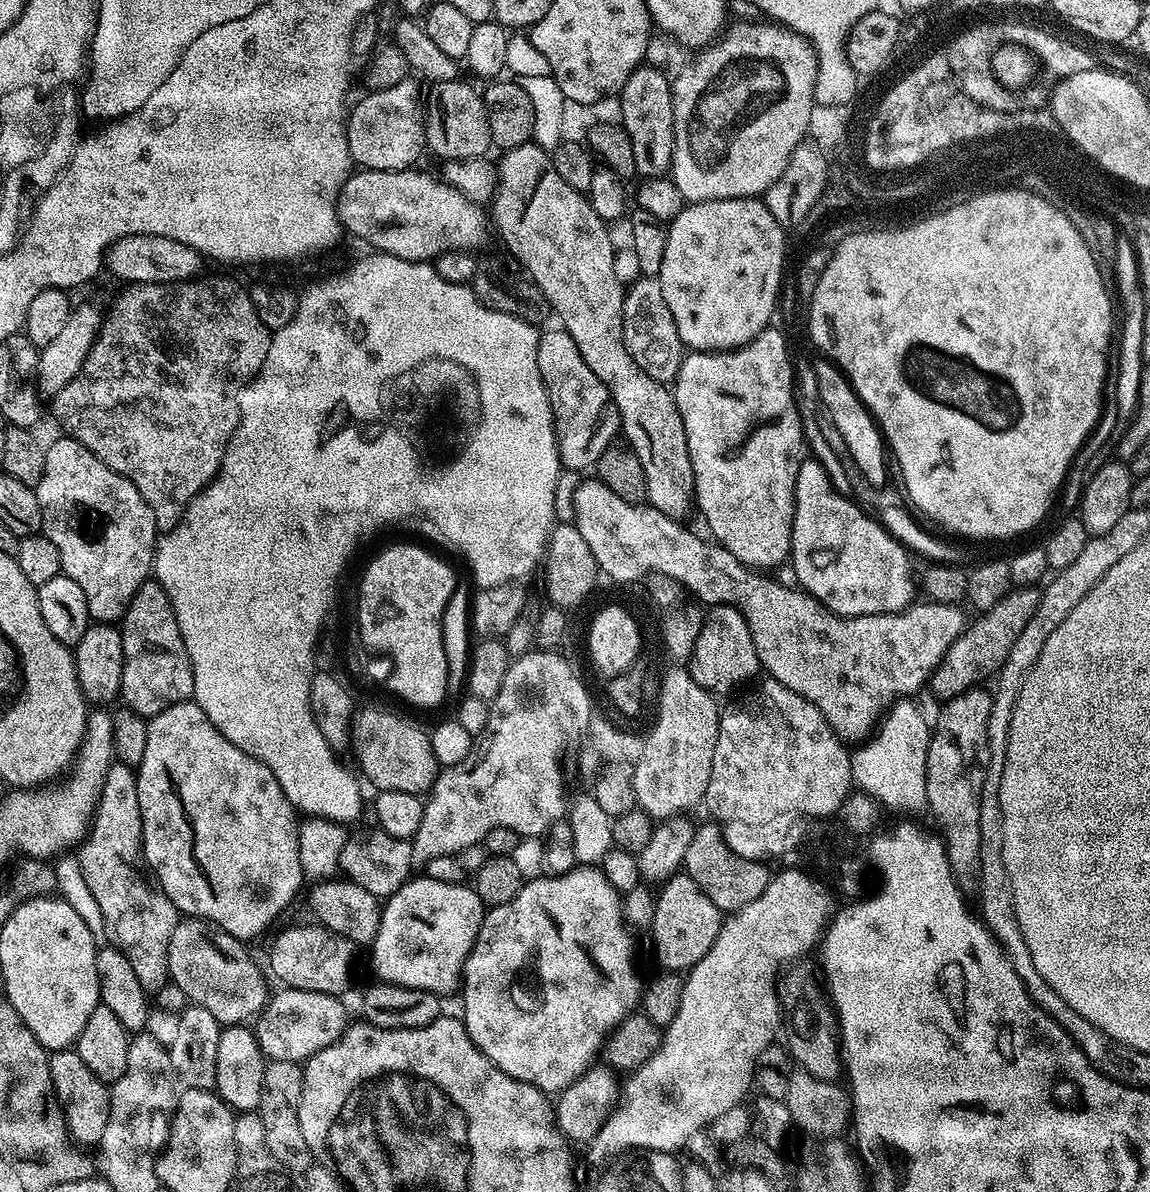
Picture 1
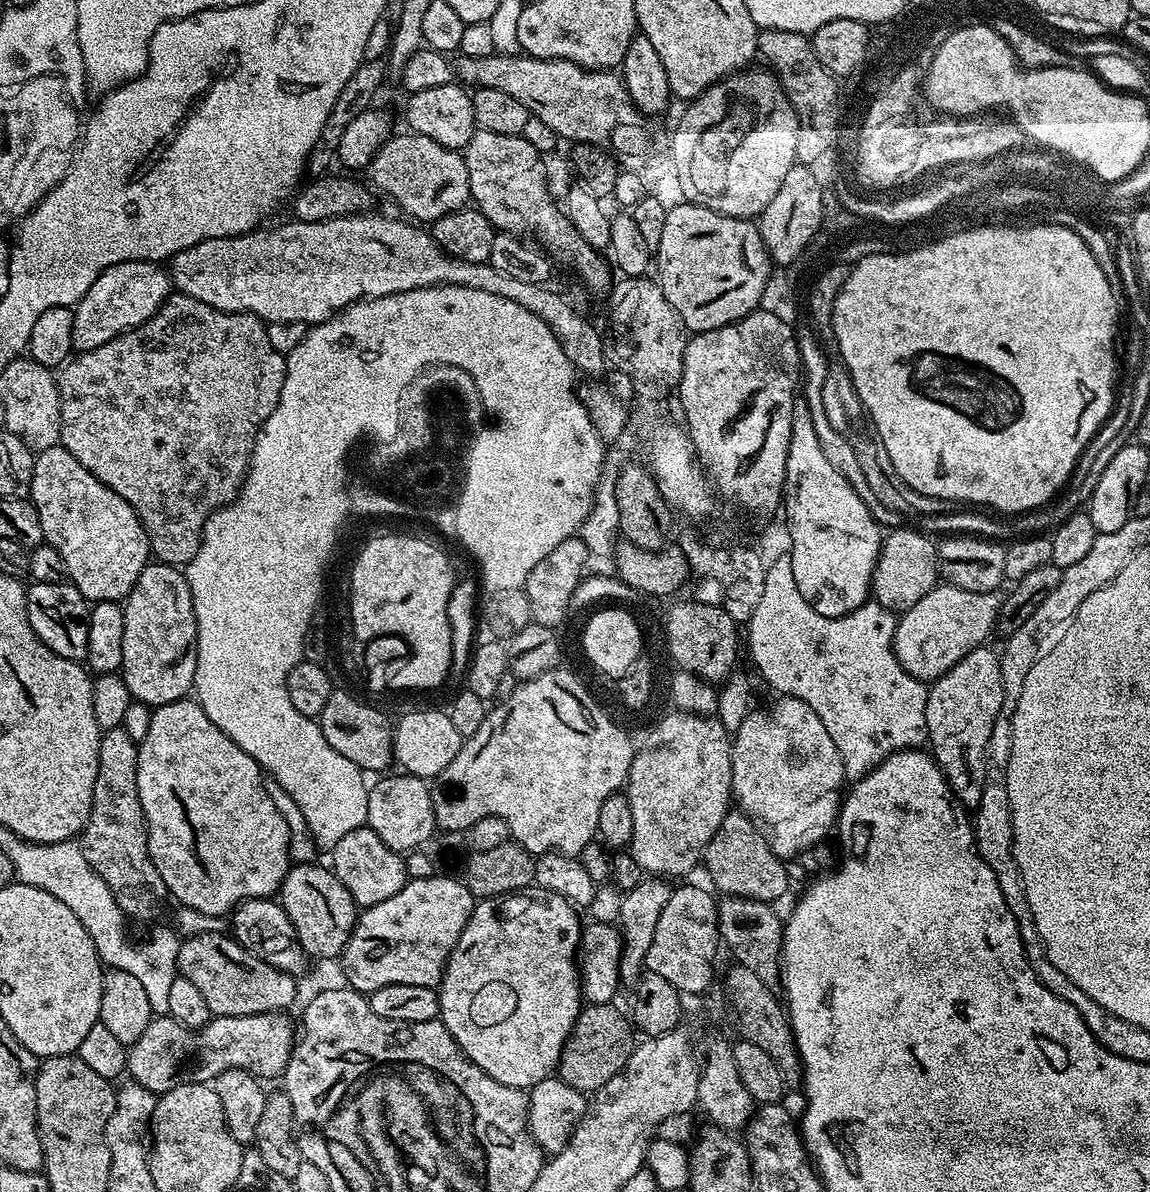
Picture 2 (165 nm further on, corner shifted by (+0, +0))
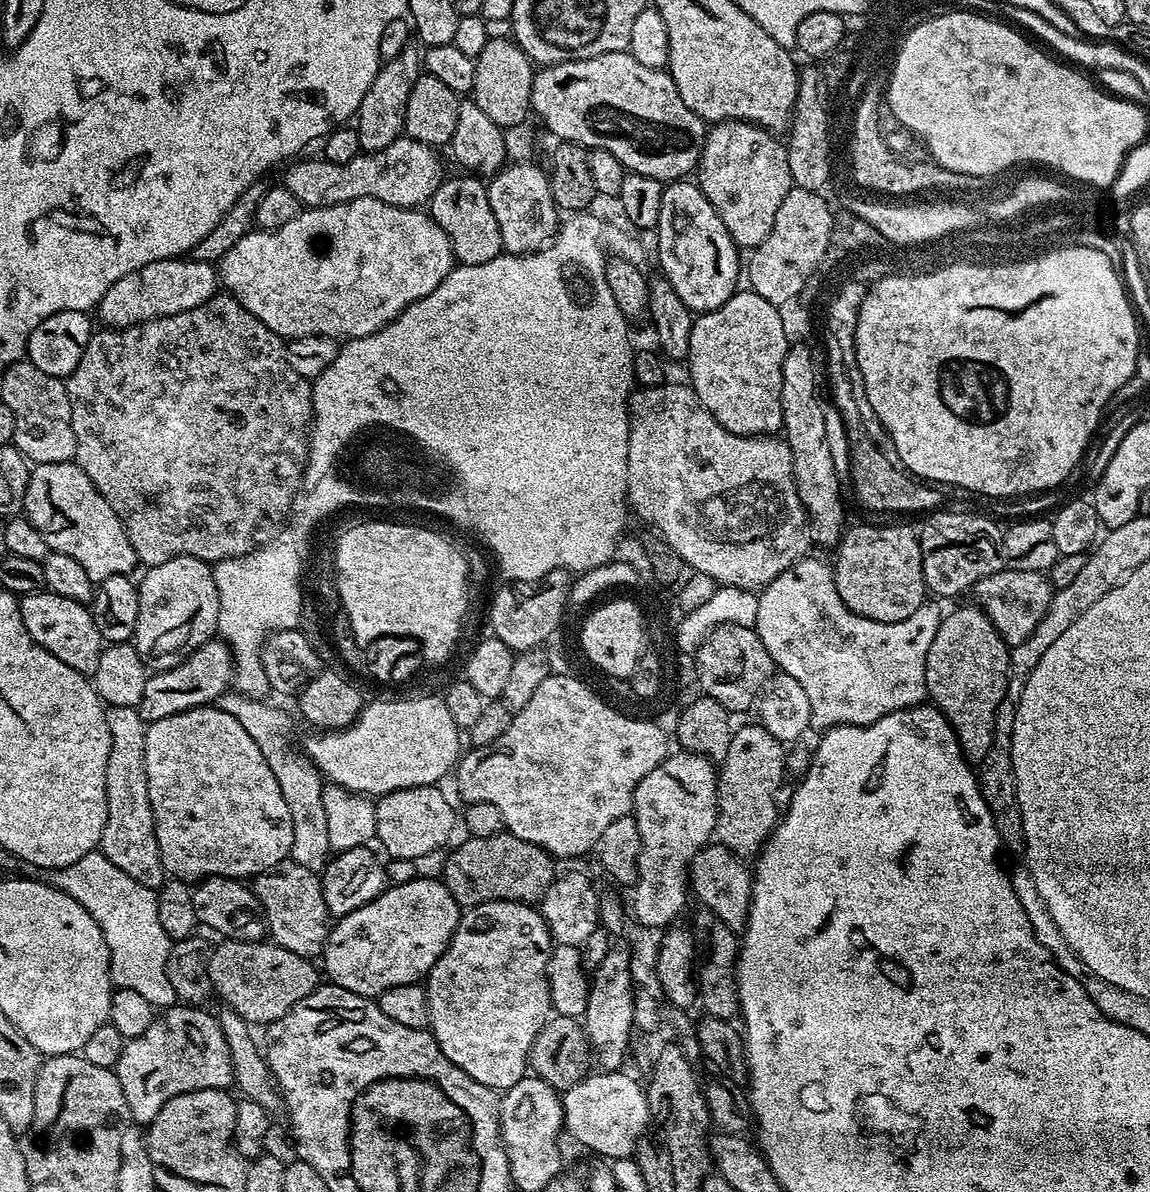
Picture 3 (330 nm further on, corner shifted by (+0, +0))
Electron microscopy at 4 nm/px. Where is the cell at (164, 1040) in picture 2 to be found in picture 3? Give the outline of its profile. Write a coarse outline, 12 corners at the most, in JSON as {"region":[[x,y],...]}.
{"region":[[167,1007],[114,1071],[133,1125],[233,1087],[219,1019]]}

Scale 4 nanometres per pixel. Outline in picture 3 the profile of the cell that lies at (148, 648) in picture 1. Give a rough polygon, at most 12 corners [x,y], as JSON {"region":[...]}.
{"region":[[179,556],[139,577],[132,640],[170,670],[217,635],[207,560]]}

